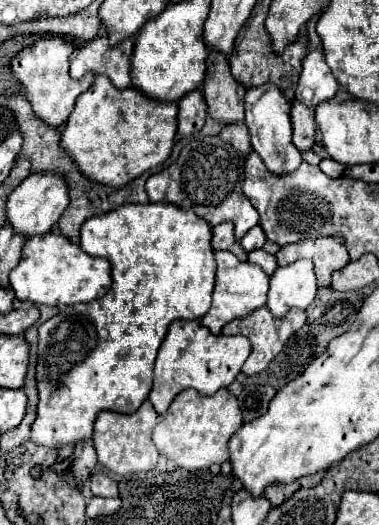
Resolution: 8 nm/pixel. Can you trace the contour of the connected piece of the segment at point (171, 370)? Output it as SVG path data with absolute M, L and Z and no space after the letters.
M201 320L173 322L155 360L155 378L149 392L153 408L159 414L165 414L171 400L185 388L195 388L203 396L211 396L219 388L227 388L241 372L241 366L249 354L251 342L245 336L215 336L201 324Z

